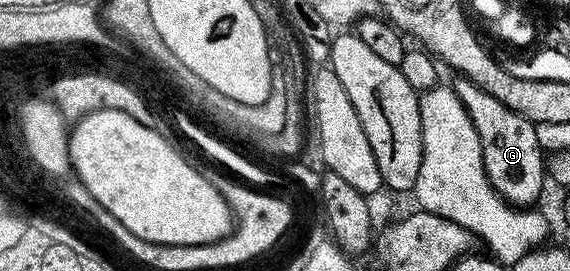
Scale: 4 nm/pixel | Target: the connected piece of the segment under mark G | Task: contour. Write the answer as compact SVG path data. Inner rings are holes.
M455 79L452 87L460 98L464 110L468 110L468 118L472 118L472 126L476 126L476 134L480 138L480 150L484 158L484 170L492 182L498 195L511 206L530 206L542 192L542 183L548 180L548 164L544 159L544 150L540 142L536 142L536 130L532 121L516 114L500 102L500 98L492 98L488 90L480 90L471 80Z

